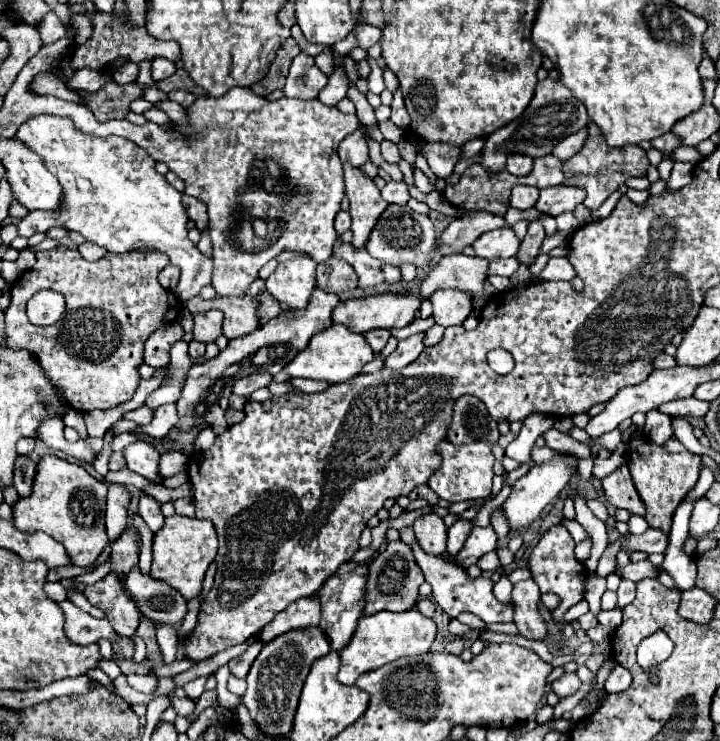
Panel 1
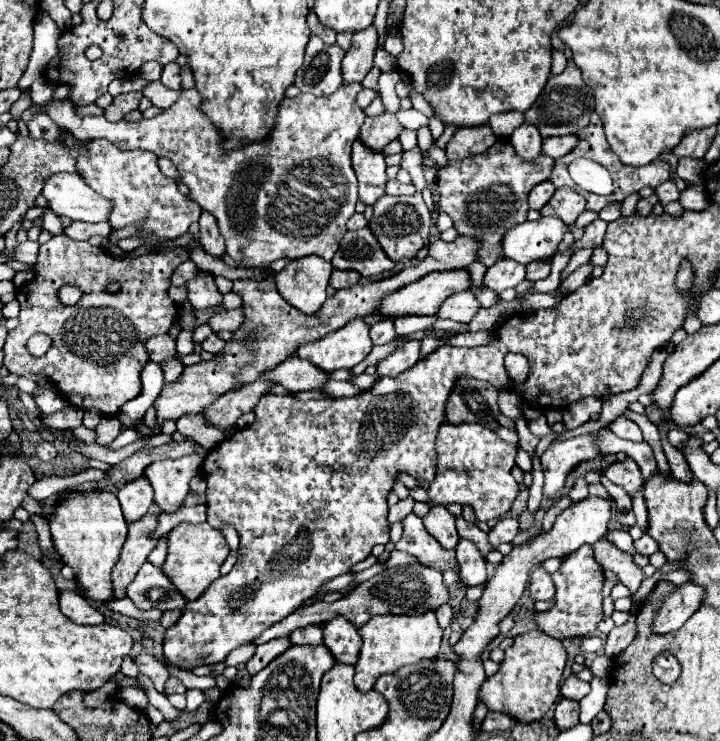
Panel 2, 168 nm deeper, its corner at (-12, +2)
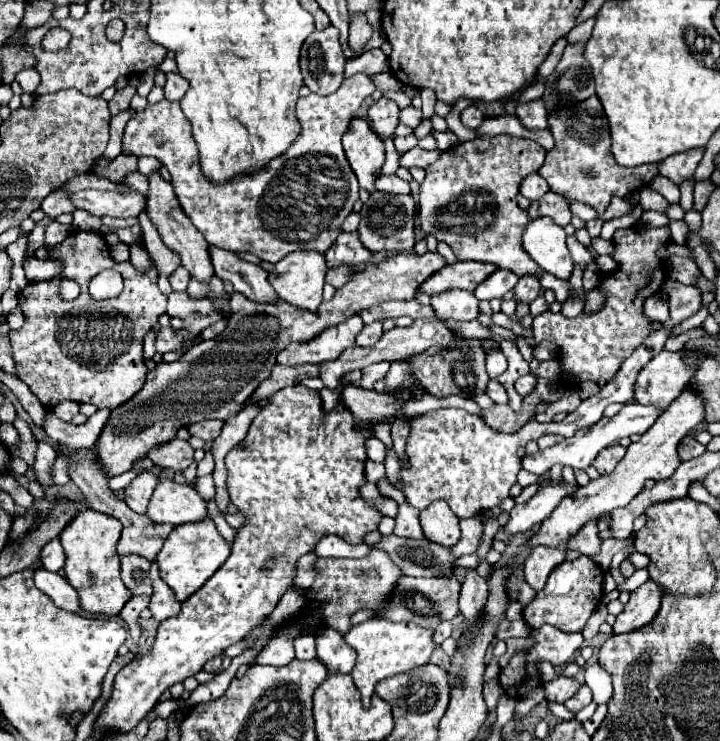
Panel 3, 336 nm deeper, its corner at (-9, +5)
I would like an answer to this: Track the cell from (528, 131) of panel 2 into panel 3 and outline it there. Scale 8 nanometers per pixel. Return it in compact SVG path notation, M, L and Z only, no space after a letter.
M541 99L519 105L515 115L525 129L535 131L535 129L545 129L547 127L547 111L545 111L545 105L543 105Z

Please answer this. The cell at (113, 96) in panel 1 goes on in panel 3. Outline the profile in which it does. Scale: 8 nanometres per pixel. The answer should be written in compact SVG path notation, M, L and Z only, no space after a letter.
M131 85L119 89L119 91L115 93L115 97L109 101L109 113L111 113L111 115L117 115L119 111L129 109L129 103L131 103L133 95L135 95L135 87L131 87Z

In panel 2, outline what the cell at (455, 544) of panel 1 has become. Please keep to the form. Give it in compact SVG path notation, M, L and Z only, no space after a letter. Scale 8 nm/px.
M460 540L456 546L456 560L460 570L460 580L466 586L480 586L488 580L486 560L470 540Z

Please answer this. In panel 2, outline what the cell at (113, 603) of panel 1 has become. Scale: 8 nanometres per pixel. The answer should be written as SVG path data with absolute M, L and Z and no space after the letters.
M153 503L148 514L144 514L138 522L132 522L132 526L128 524L128 538L112 570L112 584L116 590L116 598L126 596L130 578L136 576L140 566L146 562L148 554L158 546L158 538L152 538L152 532L158 528L160 513L160 508Z

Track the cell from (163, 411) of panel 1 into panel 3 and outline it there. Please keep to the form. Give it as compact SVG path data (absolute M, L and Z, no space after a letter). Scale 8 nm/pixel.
M203 419L201 423L193 423L189 425L189 433L193 437L199 437L203 441L213 441L219 433L221 433L221 427L223 427L223 421L215 421L215 419Z

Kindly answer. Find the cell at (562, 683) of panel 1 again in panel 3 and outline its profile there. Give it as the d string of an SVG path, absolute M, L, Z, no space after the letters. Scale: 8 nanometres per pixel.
M559 677L559 679L553 679L549 683L545 683L545 697L549 701L557 701L557 703L565 703L569 697L573 697L577 693L577 687L581 683L575 681L575 679L565 679L565 677Z

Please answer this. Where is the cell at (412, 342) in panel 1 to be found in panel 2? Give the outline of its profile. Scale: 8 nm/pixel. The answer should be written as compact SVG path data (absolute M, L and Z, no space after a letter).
M418 340L404 342L390 356L386 356L376 364L376 374L384 378L384 376L396 376L404 370L410 370L418 362L418 356L420 356L420 342Z

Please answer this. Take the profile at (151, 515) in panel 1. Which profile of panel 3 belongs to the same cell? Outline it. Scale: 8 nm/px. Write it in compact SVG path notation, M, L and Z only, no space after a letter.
M151 563L151 579L153 579L153 597L149 603L151 617L155 621L163 621L165 617L175 617L181 609L181 603L177 601L175 593L161 581L159 577L159 563Z

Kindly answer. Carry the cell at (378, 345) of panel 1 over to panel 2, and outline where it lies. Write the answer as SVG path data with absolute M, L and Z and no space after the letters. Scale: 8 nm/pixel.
M384 320L384 322L378 322L370 328L370 338L372 338L372 344L386 344L386 342L392 342L396 338L396 332L394 332L394 322L392 320Z

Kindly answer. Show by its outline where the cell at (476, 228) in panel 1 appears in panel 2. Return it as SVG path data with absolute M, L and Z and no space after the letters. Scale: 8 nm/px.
M458 236L452 242L434 240L430 244L428 256L422 262L412 264L412 266L400 270L398 274L394 274L390 278L376 280L376 282L366 282L366 284L356 284L356 286L338 290L332 298L328 298L324 302L322 310L318 310L314 316L302 314L300 310L290 306L278 294L272 276L264 278L264 280L240 279L233 281L232 290L242 298L242 308L244 308L242 326L232 334L232 338L226 342L226 346L212 360L202 360L198 364L184 366L184 372L180 374L180 378L162 388L160 396L154 402L156 426L150 428L142 420L138 420L138 422L132 424L132 428L138 430L142 434L142 438L146 438L146 436L158 434L166 420L174 420L176 422L184 414L202 414L224 392L236 390L236 388L240 388L244 384L254 382L260 374L264 374L266 370L276 368L280 362L284 362L286 358L296 354L296 350L302 344L320 340L328 332L334 332L334 330L346 326L346 322L350 322L354 318L368 316L370 312L374 312L380 306L380 302L384 300L386 294L390 294L390 292L394 292L394 290L398 290L398 288L402 288L402 286L406 286L410 282L416 282L418 278L422 278L422 276L426 276L430 272L468 268L476 260L476 250L478 248L480 246L472 238L460 238Z

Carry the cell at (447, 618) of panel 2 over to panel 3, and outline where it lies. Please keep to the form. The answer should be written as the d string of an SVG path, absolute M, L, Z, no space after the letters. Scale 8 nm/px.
M441 621L441 623L439 623L439 627L435 629L435 635L433 635L435 643L437 643L437 645L441 645L441 643L451 635L451 629L453 629L453 627L451 627L451 621Z

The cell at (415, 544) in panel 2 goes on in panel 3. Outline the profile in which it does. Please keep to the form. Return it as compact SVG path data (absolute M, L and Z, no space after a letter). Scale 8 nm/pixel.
M409 503L399 505L399 513L395 517L395 531L397 537L413 537L413 539L423 539L423 531L419 525L419 511L415 507L409 507Z

